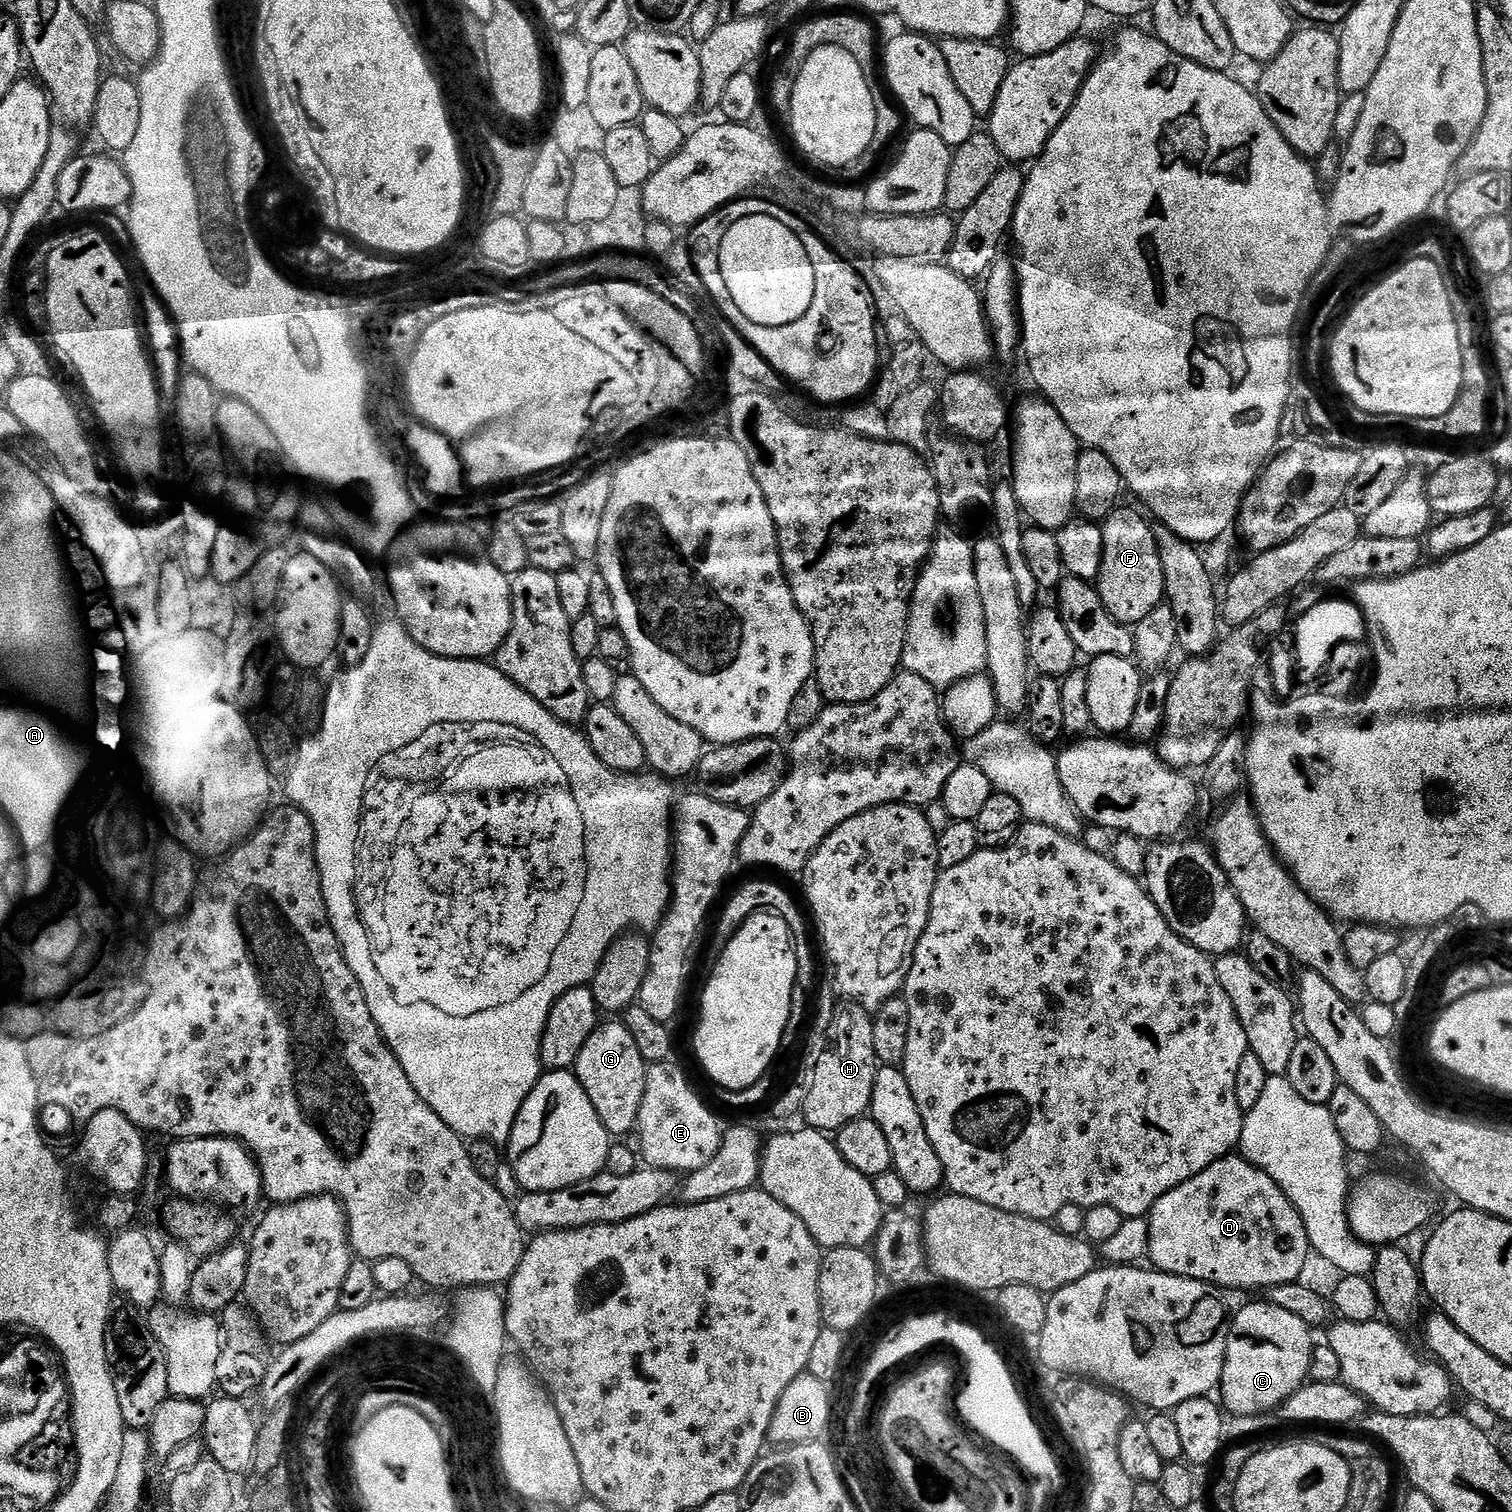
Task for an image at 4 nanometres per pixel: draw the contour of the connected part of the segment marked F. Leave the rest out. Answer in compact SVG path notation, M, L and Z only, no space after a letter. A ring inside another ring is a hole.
M1117 506L1102 521L1104 553L1100 575L1094 587L1099 592L1106 610L1120 624L1134 626L1150 614L1159 604L1165 603L1162 562L1158 558L1158 546L1152 533L1152 524L1144 521L1143 511Z

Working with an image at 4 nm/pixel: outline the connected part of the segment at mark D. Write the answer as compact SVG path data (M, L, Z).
M1239 1154L1223 1156L1202 1170L1202 1174L1194 1174L1194 1178L1162 1194L1146 1219L1150 1230L1147 1259L1152 1260L1153 1269L1203 1284L1215 1284L1217 1288L1243 1290L1251 1294L1255 1288L1267 1290L1294 1284L1303 1277L1300 1275L1310 1257L1306 1226L1290 1198L1286 1198L1270 1174L1258 1170Z

